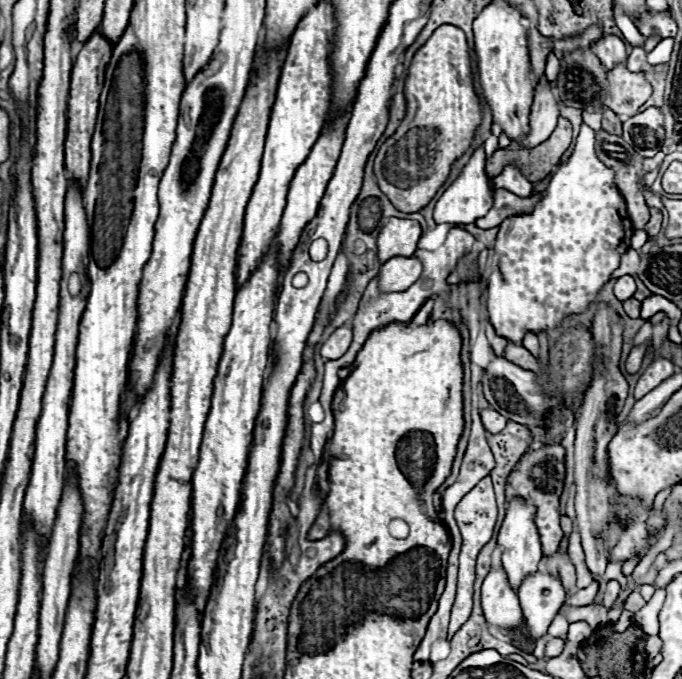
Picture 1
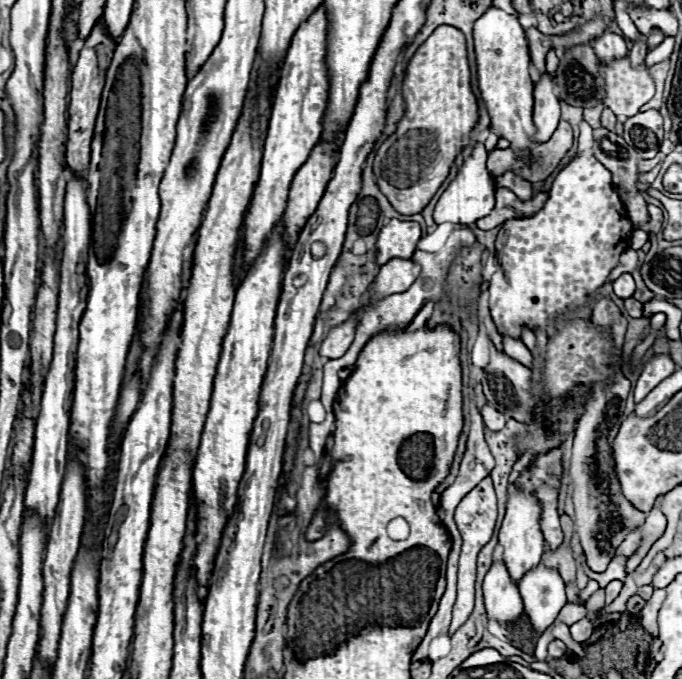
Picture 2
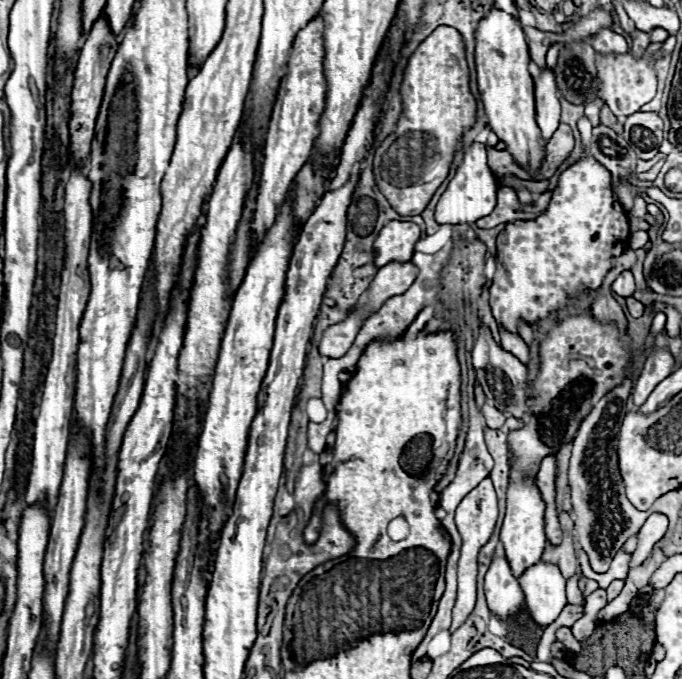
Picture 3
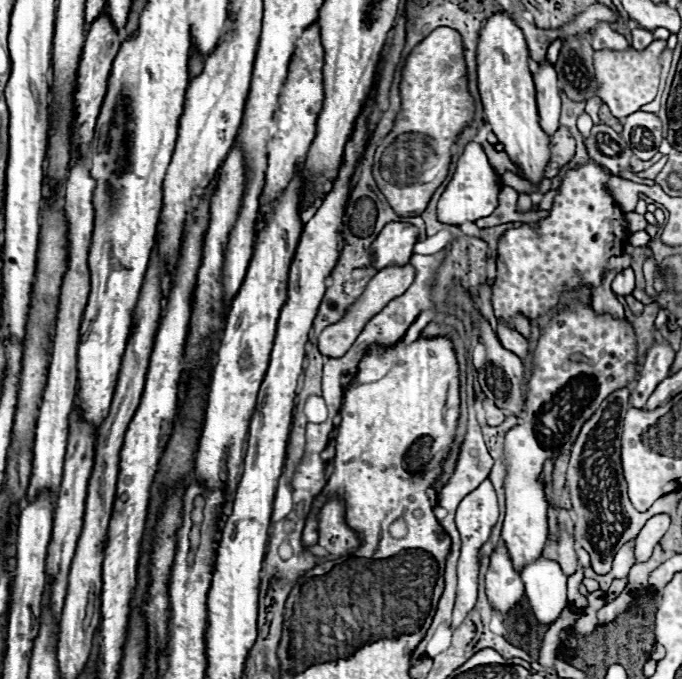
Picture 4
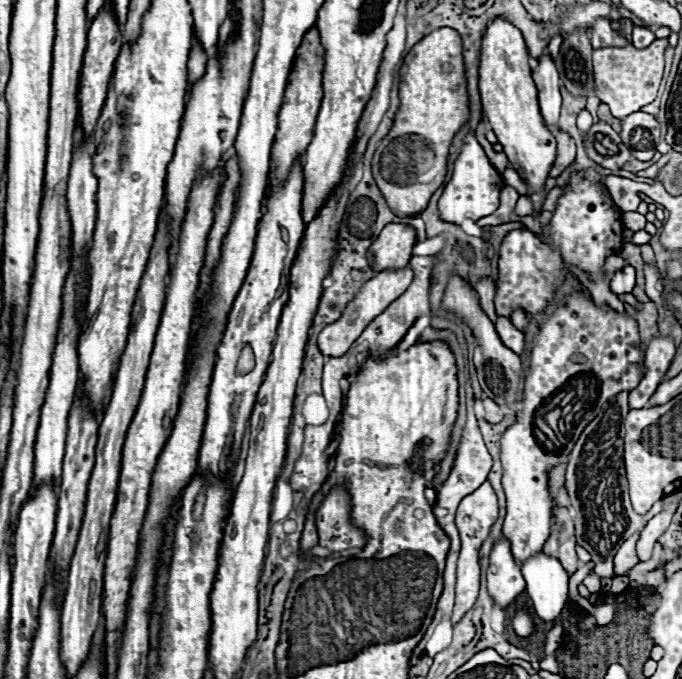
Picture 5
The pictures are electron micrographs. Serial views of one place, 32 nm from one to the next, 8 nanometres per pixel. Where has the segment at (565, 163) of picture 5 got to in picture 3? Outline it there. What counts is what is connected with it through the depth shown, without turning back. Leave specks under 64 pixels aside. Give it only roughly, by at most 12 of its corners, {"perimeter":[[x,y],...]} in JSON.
{"perimeter":[[560,124],[546,144],[538,178],[552,178],[574,150],[570,126]]}

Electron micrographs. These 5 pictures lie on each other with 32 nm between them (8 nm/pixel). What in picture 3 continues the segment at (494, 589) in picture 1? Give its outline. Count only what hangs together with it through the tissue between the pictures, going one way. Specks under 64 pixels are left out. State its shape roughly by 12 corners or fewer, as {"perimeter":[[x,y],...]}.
{"perimeter":[[504,554],[484,580],[490,612],[502,620],[520,612],[520,580]]}

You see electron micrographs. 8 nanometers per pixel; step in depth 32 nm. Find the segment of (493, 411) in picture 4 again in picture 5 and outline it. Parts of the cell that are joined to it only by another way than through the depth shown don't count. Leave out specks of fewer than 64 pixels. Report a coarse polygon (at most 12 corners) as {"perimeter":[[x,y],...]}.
{"perimeter":[[484,400],[486,420],[496,424],[502,420],[502,410],[494,400]]}

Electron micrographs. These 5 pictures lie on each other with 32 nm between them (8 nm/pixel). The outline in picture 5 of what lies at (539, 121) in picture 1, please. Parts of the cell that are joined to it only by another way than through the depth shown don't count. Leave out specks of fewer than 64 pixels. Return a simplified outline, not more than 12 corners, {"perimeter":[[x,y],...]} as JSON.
{"perimeter":[[548,50],[538,58],[534,82],[548,128],[558,130],[560,78]]}

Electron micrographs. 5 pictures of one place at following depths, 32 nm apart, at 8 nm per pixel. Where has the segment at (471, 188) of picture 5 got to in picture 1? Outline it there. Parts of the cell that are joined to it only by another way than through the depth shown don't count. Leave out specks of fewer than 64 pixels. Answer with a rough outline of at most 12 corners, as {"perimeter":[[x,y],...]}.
{"perimeter":[[478,146],[434,208],[436,224],[472,224],[494,188]]}

